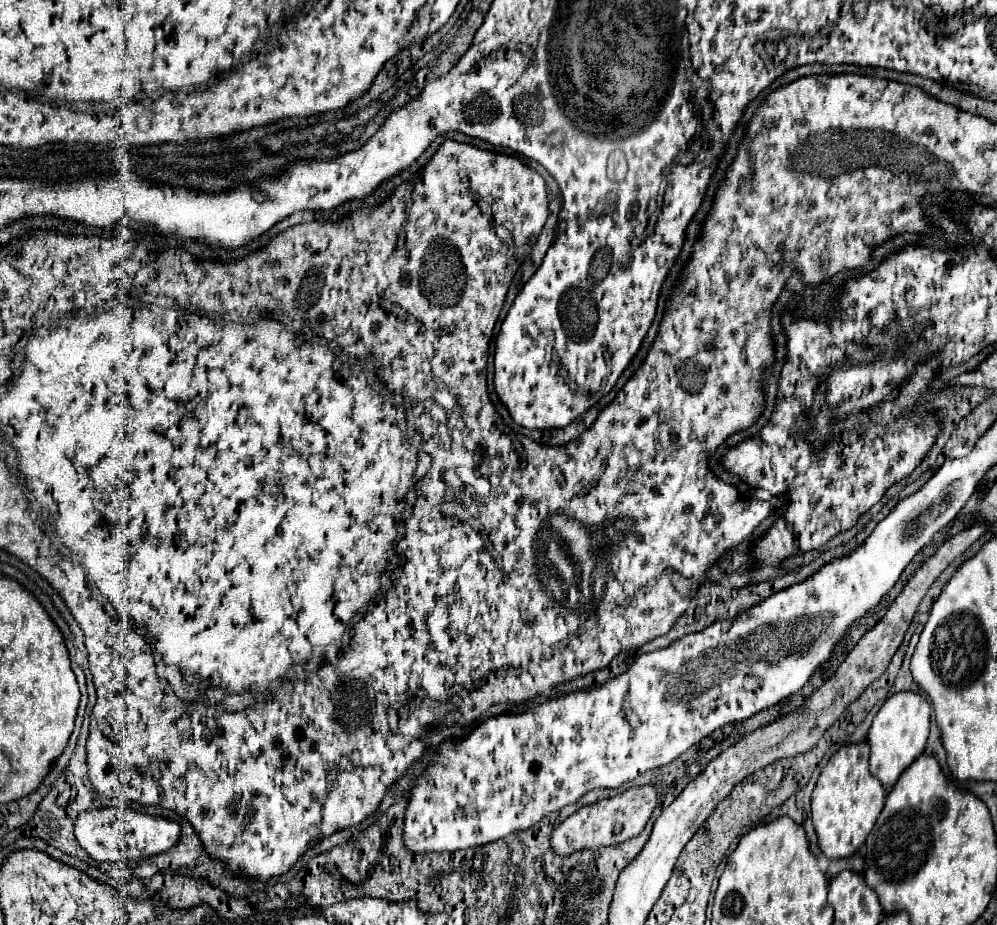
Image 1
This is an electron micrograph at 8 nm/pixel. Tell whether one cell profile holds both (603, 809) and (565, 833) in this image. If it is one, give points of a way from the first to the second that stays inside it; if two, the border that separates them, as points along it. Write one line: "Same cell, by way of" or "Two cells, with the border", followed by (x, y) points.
Same cell, by way of (578, 833)

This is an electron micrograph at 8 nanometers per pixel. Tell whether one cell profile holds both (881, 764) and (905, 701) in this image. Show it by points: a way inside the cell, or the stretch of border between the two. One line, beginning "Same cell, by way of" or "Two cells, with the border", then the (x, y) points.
Same cell, by way of (895, 730)

